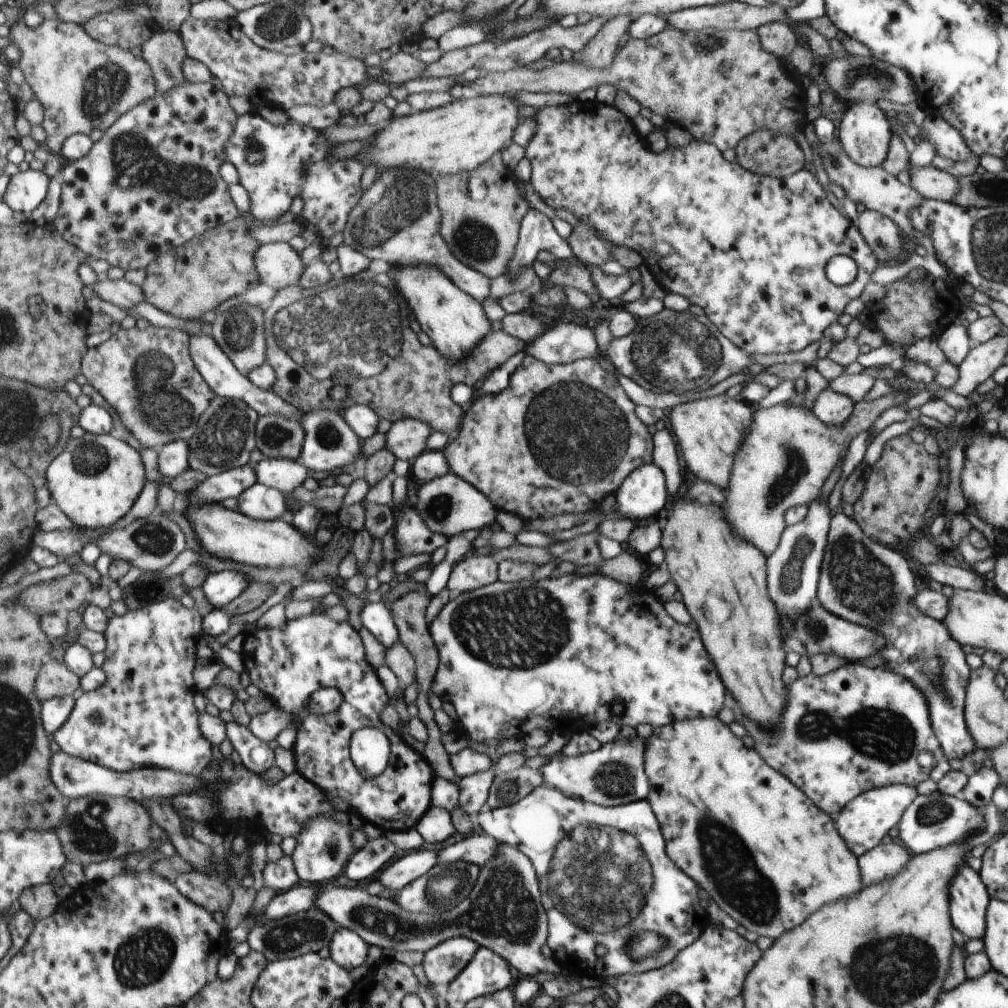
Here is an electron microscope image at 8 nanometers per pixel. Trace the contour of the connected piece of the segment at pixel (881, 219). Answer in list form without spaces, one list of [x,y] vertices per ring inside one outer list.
[[[865,209],[856,216],[856,223],[879,264],[885,265],[885,262],[899,258],[901,234],[893,221],[880,212]]]

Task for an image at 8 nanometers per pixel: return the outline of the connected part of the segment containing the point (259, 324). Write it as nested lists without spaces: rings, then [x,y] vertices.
[[[237,302],[228,312],[217,313],[212,325],[212,336],[217,344],[229,355],[229,358],[239,368],[239,372],[249,376],[255,368],[263,366],[267,362],[268,352],[265,338],[264,307],[251,306],[251,302]]]

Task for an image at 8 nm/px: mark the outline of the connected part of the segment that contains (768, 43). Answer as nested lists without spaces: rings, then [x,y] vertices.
[[[770,22],[765,26],[759,26],[756,31],[761,48],[773,56],[787,58],[797,44],[792,28],[782,22]]]

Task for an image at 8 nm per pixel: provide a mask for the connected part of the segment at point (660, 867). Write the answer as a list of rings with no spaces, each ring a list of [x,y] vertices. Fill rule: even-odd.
[[[543,787],[535,788],[529,792],[523,799],[517,801],[511,806],[497,807],[494,809],[484,808],[480,810],[475,816],[472,816],[479,828],[481,828],[483,834],[491,836],[495,841],[505,842],[507,846],[511,848],[517,848],[521,854],[525,854],[529,858],[533,868],[537,872],[537,876],[541,878],[541,904],[545,908],[545,912],[548,912],[548,943],[547,946],[551,950],[551,958],[569,974],[573,974],[580,978],[581,981],[585,981],[591,984],[599,984],[608,978],[614,976],[621,976],[624,974],[637,974],[653,970],[655,968],[661,968],[667,963],[671,963],[675,958],[677,952],[682,948],[688,947],[697,937],[710,925],[709,916],[699,905],[699,898],[697,897],[698,885],[696,881],[691,880],[686,874],[683,874],[666,855],[664,849],[664,840],[661,832],[659,832],[659,823],[657,822],[656,815],[652,811],[651,805],[648,800],[636,800],[632,803],[614,807],[604,807],[596,805],[591,802],[575,801],[570,797],[564,797],[557,789],[549,789]],[[637,932],[655,932],[659,934],[661,938],[667,940],[667,946],[663,950],[659,950],[655,956],[649,956],[649,958],[643,958],[643,960],[631,960],[629,958],[629,952],[627,952],[627,942],[633,934]],[[603,944],[605,946],[605,956],[597,957],[593,953],[595,946]]]

